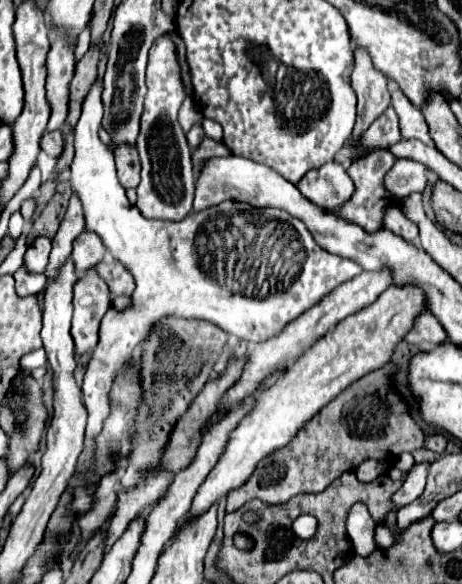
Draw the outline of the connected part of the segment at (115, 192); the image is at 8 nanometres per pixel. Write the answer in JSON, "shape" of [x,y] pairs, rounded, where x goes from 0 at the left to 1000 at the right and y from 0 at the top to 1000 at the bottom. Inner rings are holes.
{"shape":[[[206,137],[197,154],[184,164],[180,175],[180,192],[162,219],[162,271],[154,281],[154,322],[162,332],[171,332],[184,360],[184,377],[188,377],[188,394],[201,394],[219,414],[232,421],[245,442],[266,449],[284,469],[297,479],[297,497],[288,500],[288,527],[271,534],[249,534],[236,531],[227,545],[219,548],[214,562],[214,586],[197,606],[197,616],[188,623],[188,637],[180,647],[180,688],[184,699],[193,702],[193,716],[184,736],[182,769],[169,784],[169,795],[154,818],[154,829],[128,853],[128,863],[119,877],[106,887],[102,908],[97,908],[97,925],[102,928],[128,928],[141,925],[154,914],[154,901],[167,890],[167,884],[149,884],[145,863],[154,860],[154,842],[162,832],[193,832],[193,815],[201,812],[201,795],[210,777],[201,774],[206,750],[219,743],[223,723],[236,712],[236,668],[245,661],[245,651],[253,637],[262,634],[262,623],[284,610],[284,603],[310,586],[310,579],[323,572],[323,562],[357,541],[383,541],[383,545],[439,545],[487,568],[496,568],[509,579],[535,582],[543,589],[561,589],[574,582],[595,579],[608,572],[608,565],[652,541],[660,531],[677,527],[690,521],[721,493],[734,486],[760,479],[764,473],[781,469],[786,459],[742,438],[716,435],[699,428],[677,401],[665,394],[665,387],[630,370],[617,360],[604,356],[552,356],[543,349],[526,346],[478,346],[461,356],[448,356],[444,363],[413,363],[400,377],[392,380],[357,380],[357,377],[318,377],[297,363],[292,353],[279,349],[271,336],[271,322],[253,308],[249,295],[249,274],[245,274],[245,257],[219,243],[214,236],[214,219],[223,205],[223,175],[219,175],[219,158],[223,158],[223,140]]]}

